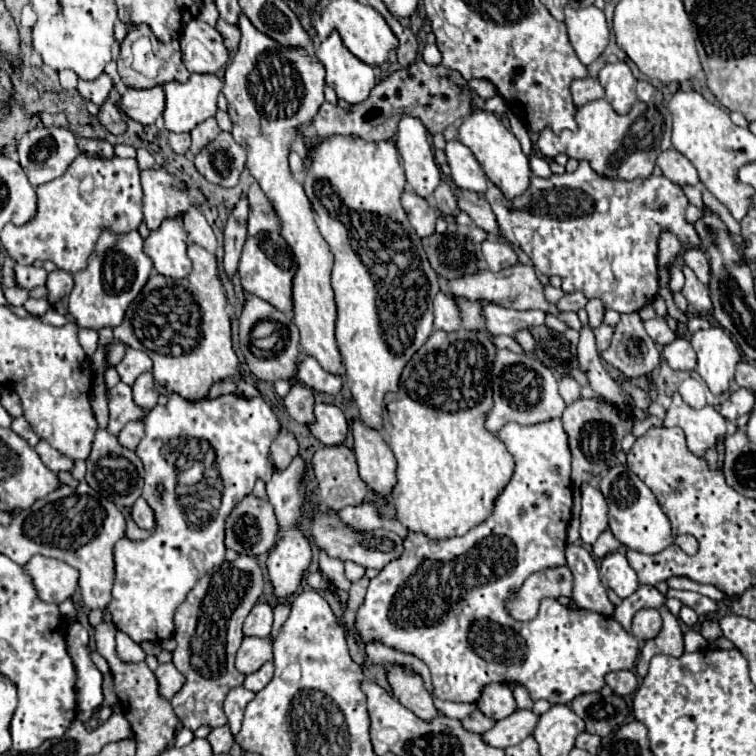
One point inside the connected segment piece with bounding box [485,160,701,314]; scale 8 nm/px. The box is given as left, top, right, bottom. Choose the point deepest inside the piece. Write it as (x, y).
(600, 236)

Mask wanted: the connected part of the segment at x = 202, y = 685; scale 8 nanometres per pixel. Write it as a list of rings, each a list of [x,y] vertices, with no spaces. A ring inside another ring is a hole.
[[[239,556],[235,562],[225,562],[209,570],[209,574],[195,584],[187,600],[177,608],[173,622],[177,640],[173,664],[183,672],[185,684],[171,698],[171,706],[185,728],[219,728],[227,724],[225,712],[221,710],[225,694],[231,688],[241,686],[245,680],[245,676],[235,668],[235,654],[243,640],[243,620],[259,600],[261,592],[263,572],[257,560],[251,556]]]

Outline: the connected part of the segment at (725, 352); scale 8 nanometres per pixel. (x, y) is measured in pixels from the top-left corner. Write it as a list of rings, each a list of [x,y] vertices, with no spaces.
[[[711,326],[707,330],[695,332],[691,346],[697,352],[697,372],[707,382],[709,390],[713,394],[727,392],[735,374],[735,366],[741,360],[737,344],[725,334],[723,328]]]

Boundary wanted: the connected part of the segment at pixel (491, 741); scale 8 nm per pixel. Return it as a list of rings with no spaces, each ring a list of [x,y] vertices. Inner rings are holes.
[[[517,710],[509,718],[495,722],[495,726],[481,734],[483,742],[493,748],[509,748],[525,740],[537,724],[537,716],[531,710]]]

